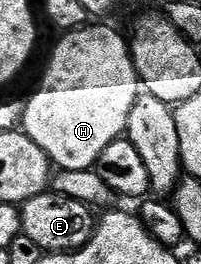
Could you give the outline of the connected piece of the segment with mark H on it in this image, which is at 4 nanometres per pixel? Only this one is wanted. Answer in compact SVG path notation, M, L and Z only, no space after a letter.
M88 25L80 30L64 34L60 39L63 40L56 45L55 52L51 55L51 64L48 65L47 72L43 75L43 84L40 85L39 92L31 100L26 100L21 127L26 135L46 153L56 168L64 171L68 171L69 169L92 169L95 166L97 157L101 157L101 149L105 149L105 145L109 145L126 132L129 113L133 109L136 99L141 94L139 75L135 71L134 61L131 60L131 48L128 40L126 38L122 39L111 27L94 27L94 25Z

